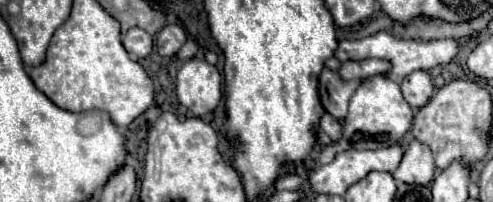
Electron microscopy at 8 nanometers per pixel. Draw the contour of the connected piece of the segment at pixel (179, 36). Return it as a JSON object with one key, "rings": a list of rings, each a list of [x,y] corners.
{"rings":[[[169,24],[157,34],[157,52],[161,56],[175,56],[185,44],[187,34],[179,24]]]}

